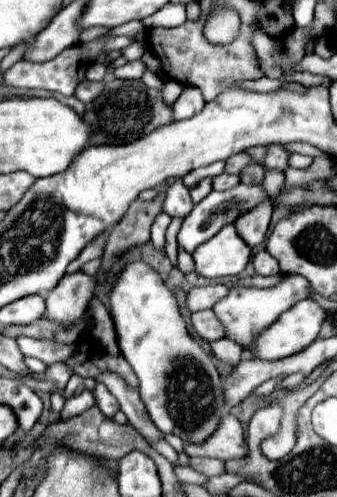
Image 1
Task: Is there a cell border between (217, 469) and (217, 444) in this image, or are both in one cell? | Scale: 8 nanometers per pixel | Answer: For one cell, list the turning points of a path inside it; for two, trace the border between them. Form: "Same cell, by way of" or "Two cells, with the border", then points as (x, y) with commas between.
Two cells, with the border (191, 458), (205, 457), (212, 459), (221, 459), (225, 462)

